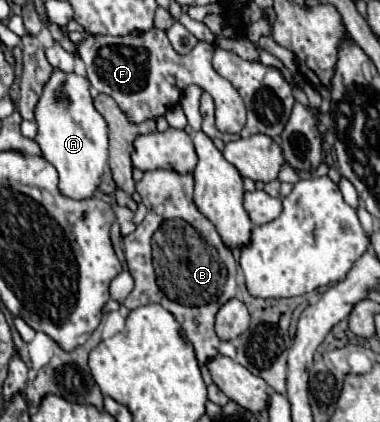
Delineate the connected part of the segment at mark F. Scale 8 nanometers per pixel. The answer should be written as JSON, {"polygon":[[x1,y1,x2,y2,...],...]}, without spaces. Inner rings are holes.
{"polygon":[[150,29,142,35,124,37,86,35,76,43,76,53,86,65,86,79,90,81,90,85,100,93,110,95,130,123,162,117,170,107,178,103,182,89,190,83,196,83,212,95,216,105,216,127,222,133,240,133,246,123,246,107,240,93,212,67,214,45,210,43,198,43,192,53,178,55,164,31]]}

